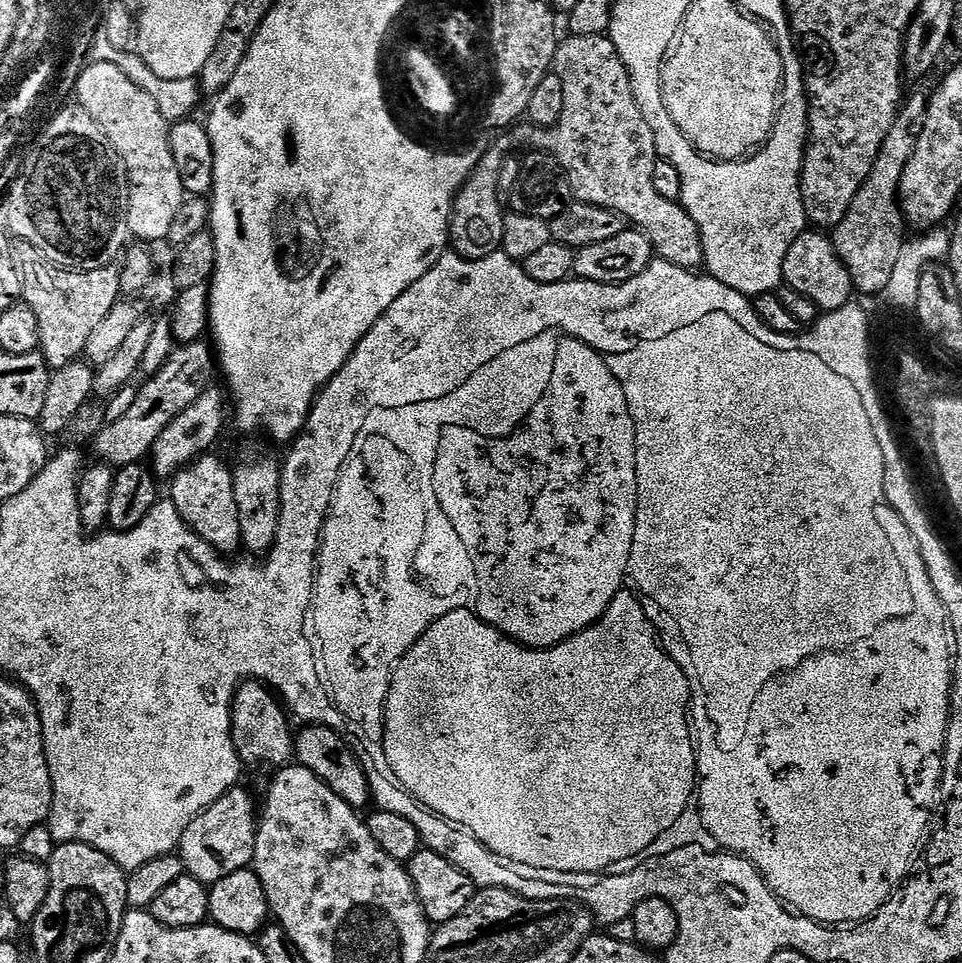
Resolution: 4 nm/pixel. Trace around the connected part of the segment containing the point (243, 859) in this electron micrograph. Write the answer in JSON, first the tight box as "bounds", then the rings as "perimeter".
{"bounds":[178,786,258,886],"perimeter":[[[237,786],[222,794],[218,802],[204,809],[193,818],[180,839],[178,855],[189,876],[198,878],[209,886],[217,884],[226,874],[249,867],[256,849],[256,825],[258,804],[243,786]]]}

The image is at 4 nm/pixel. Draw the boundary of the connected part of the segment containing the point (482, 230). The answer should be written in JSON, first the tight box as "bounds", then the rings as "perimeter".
{"bounds":[450,150,505,260],"perimeter":[[[489,150],[478,162],[476,169],[468,175],[468,181],[460,188],[456,201],[452,203],[450,221],[450,244],[454,251],[466,260],[481,260],[502,249],[502,230],[505,213],[500,212],[502,197],[498,178],[504,165],[505,153]]]}

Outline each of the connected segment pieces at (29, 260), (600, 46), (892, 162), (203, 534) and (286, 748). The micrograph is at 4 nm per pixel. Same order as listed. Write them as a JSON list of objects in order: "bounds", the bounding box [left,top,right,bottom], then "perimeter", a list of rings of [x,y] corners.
[{"bounds":[14,240,122,369],"perimeter":[[[16,240],[14,244],[16,267],[24,281],[23,303],[34,310],[40,331],[39,351],[49,369],[66,367],[85,355],[85,348],[94,330],[110,314],[110,310],[122,300],[120,290],[121,269],[115,263],[98,270],[73,272],[71,268],[60,268],[50,263],[30,242]]]},{"bounds":[531,35,704,270],"perimeter":[[[569,35],[567,39],[561,39],[557,43],[554,61],[555,71],[559,73],[562,90],[566,94],[566,106],[562,110],[562,118],[553,128],[533,131],[531,147],[553,156],[564,167],[572,187],[572,195],[579,203],[614,210],[629,225],[644,233],[659,259],[669,260],[674,266],[689,270],[699,269],[704,264],[700,231],[683,204],[662,198],[654,188],[654,168],[658,161],[654,134],[639,110],[628,71],[614,42],[607,35]]]},{"bounds":[831,92,929,297],"perimeter":[[[916,92],[903,101],[896,113],[896,120],[890,126],[890,134],[886,134],[886,142],[882,142],[882,150],[878,150],[878,158],[858,194],[854,194],[854,202],[850,202],[850,210],[846,210],[846,218],[831,233],[832,245],[836,248],[838,258],[846,266],[852,279],[852,287],[864,296],[879,297],[889,285],[898,256],[906,243],[904,228],[906,221],[904,211],[900,208],[900,183],[902,174],[914,154],[914,146],[918,146],[918,138],[922,134],[922,126],[928,109],[929,93]]]},{"bounds":[171,454,243,556],"perimeter":[[[216,454],[202,456],[171,477],[172,505],[178,514],[203,541],[221,555],[232,556],[243,547],[241,526],[239,525],[238,502],[235,501],[231,467],[224,464]]]},{"bounds":[232,680,294,770],"perimeter":[[[249,680],[236,689],[232,699],[232,741],[236,747],[236,753],[240,755],[241,765],[252,768],[272,768],[279,770],[291,765],[294,760],[294,728],[288,725],[289,713],[283,703],[278,699],[273,689],[263,685],[258,680]]]}]

